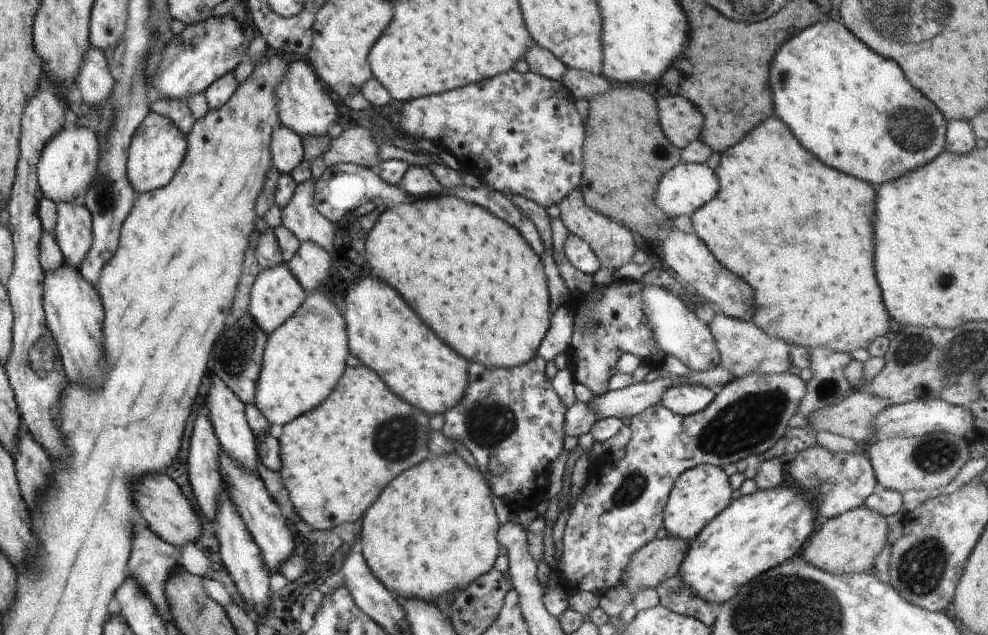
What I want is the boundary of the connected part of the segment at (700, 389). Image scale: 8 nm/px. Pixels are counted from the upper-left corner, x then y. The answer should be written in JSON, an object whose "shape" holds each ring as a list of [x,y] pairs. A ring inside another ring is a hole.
{"shape":[[[686,383],[677,387],[670,386],[668,390],[664,390],[660,404],[674,414],[690,416],[704,410],[715,396],[716,394],[706,386]]]}

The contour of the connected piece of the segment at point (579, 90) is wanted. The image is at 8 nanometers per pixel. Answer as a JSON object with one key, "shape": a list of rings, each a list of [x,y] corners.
{"shape":[[[568,67],[566,74],[562,76],[562,83],[575,99],[590,100],[592,96],[606,94],[615,85],[610,84],[602,75],[595,75],[580,69]]]}

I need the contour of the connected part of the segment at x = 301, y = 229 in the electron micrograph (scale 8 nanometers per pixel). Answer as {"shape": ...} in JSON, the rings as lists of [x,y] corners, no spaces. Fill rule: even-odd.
{"shape":[[[315,180],[297,184],[294,196],[286,208],[280,209],[280,224],[299,242],[315,242],[326,252],[333,252],[336,224],[321,215],[313,206]]]}

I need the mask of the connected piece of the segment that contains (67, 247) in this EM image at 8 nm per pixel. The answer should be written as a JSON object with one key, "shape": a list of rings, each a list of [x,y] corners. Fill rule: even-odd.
{"shape":[[[58,202],[54,236],[68,266],[80,268],[94,242],[93,216],[80,202]]]}

